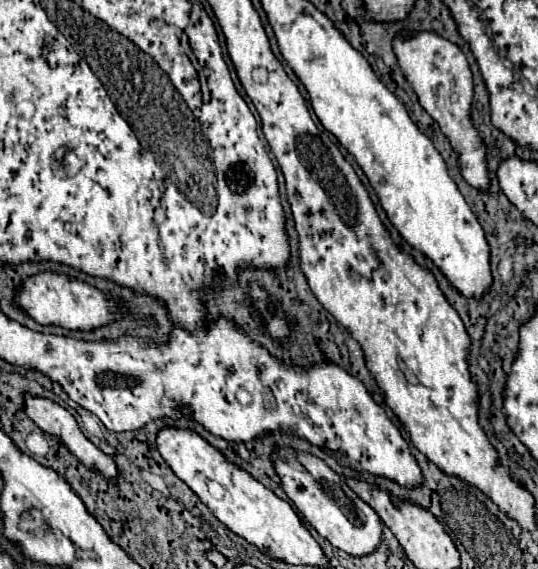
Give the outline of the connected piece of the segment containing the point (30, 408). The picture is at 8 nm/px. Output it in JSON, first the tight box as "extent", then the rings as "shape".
{"extent":[26,396,116,478],"shape":[[[26,396],[26,412],[28,416],[38,424],[40,430],[58,436],[72,454],[78,456],[78,460],[90,468],[98,468],[102,474],[106,474],[108,478],[116,478],[116,464],[110,456],[102,454],[90,440],[86,440],[86,436],[80,432],[74,416],[46,400],[46,398],[32,398]]]}

